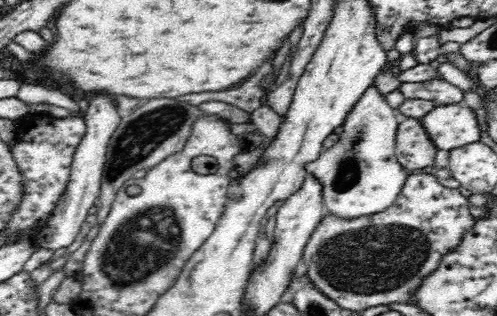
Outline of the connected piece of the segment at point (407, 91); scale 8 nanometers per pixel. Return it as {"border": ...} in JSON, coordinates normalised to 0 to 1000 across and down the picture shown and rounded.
{"border":[[[879,187],[863,203],[877,222],[877,244],[849,259],[807,259],[799,275],[805,294],[811,294],[817,313],[865,313],[877,323],[877,332],[932,326],[936,288],[887,244],[881,231],[887,203]]]}

